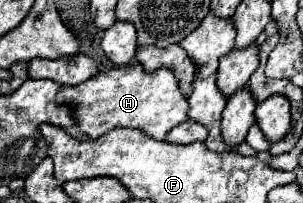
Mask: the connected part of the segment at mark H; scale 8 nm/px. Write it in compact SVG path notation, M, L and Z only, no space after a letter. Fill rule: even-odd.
M139 63L113 67L97 73L81 85L63 87L57 95L57 101L73 105L81 131L91 139L97 139L115 127L139 127L153 139L165 139L175 125L189 119L189 103L181 93L173 71L157 69L147 73Z

